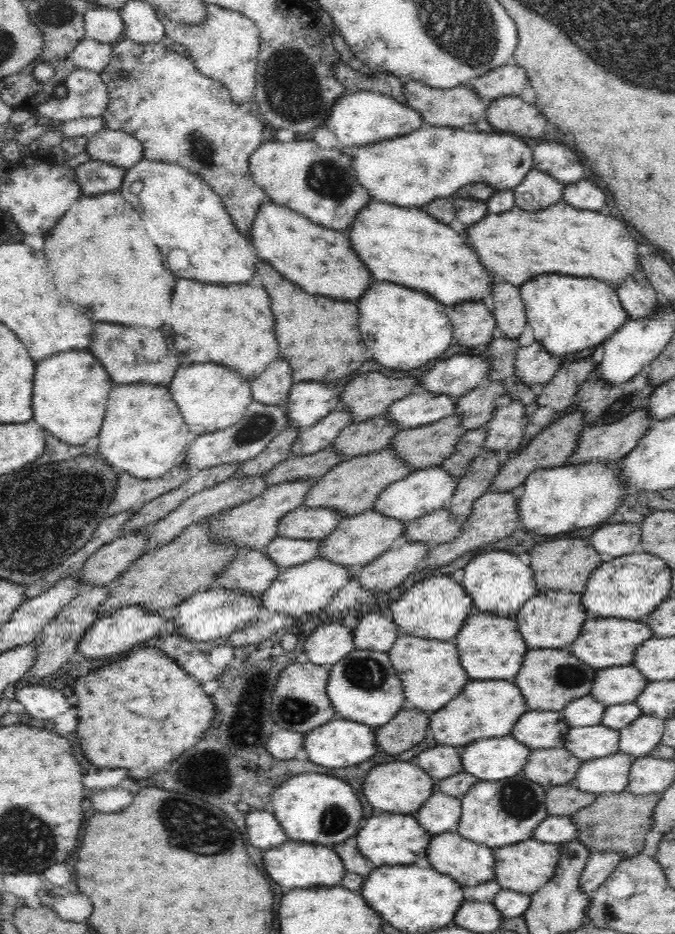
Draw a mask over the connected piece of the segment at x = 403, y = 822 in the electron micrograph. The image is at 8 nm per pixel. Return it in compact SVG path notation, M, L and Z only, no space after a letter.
M384 812L382 816L372 816L364 822L364 826L358 829L356 838L358 840L358 850L362 852L364 858L376 866L382 864L414 864L418 858L427 856L426 848L430 842L430 833L422 828L416 818L404 816L404 814Z

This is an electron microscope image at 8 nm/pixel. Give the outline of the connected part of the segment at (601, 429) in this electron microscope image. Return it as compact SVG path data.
M647 402L644 406L633 410L628 416L607 425L586 425L578 438L578 448L569 459L570 464L588 462L620 462L629 452L632 452L640 438L648 432L651 420L648 415Z

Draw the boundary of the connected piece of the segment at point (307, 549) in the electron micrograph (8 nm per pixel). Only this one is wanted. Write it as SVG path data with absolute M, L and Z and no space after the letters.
M276 536L264 548L264 553L280 568L293 567L318 557L320 541L316 539L292 539Z

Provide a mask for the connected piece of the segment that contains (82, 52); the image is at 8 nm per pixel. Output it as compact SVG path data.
M85 37L72 52L71 60L76 69L100 72L111 60L112 44L99 42Z

